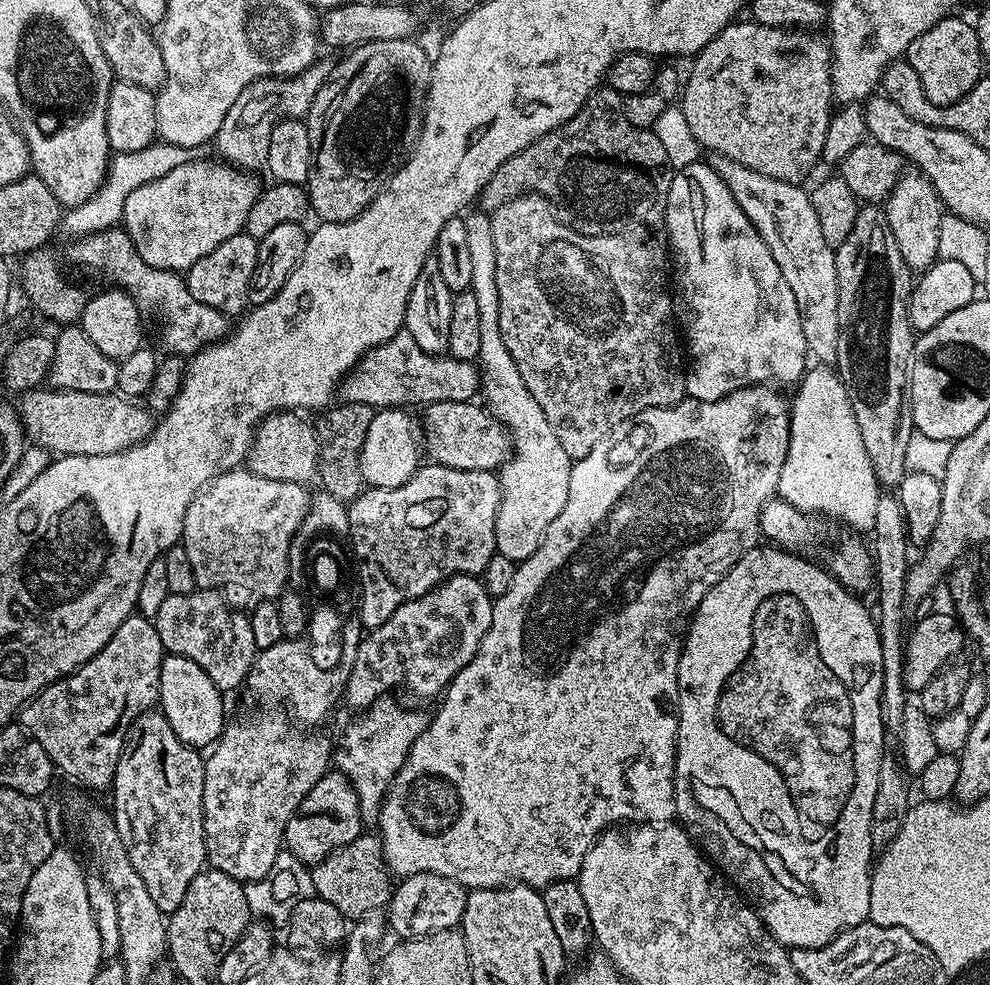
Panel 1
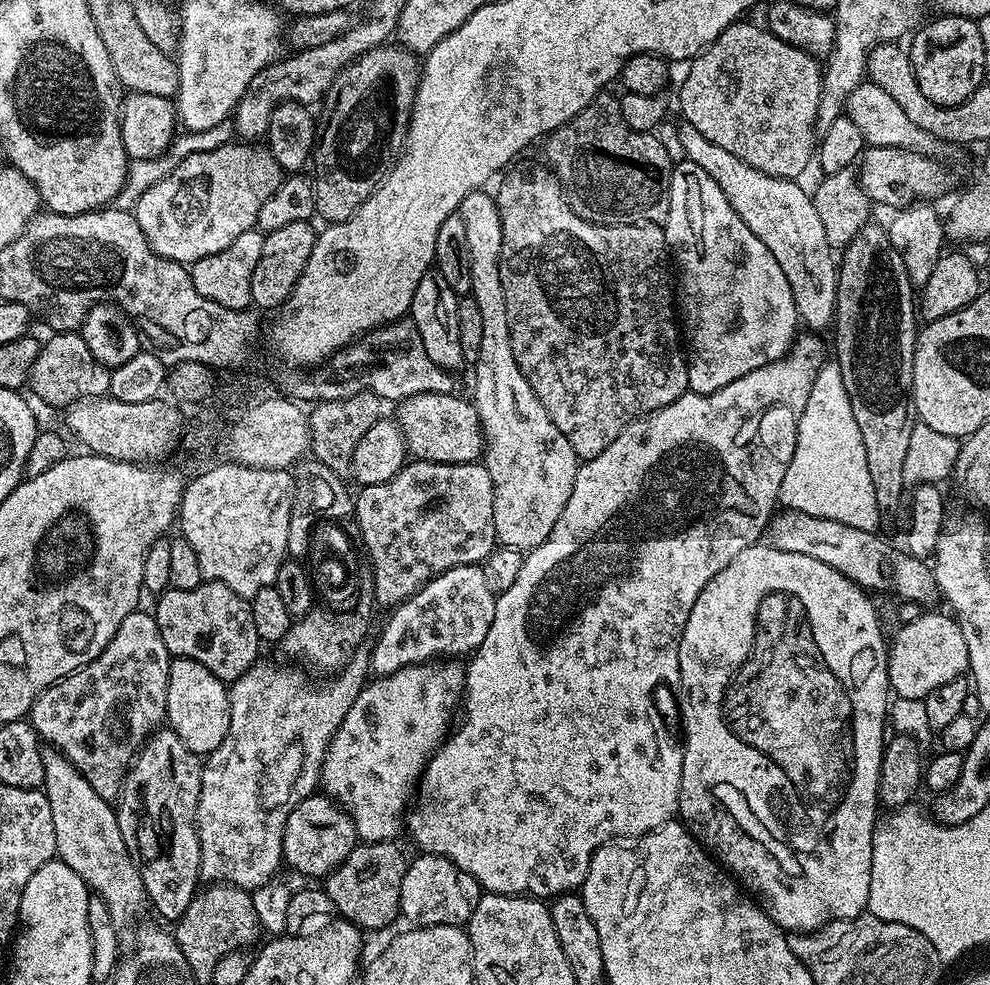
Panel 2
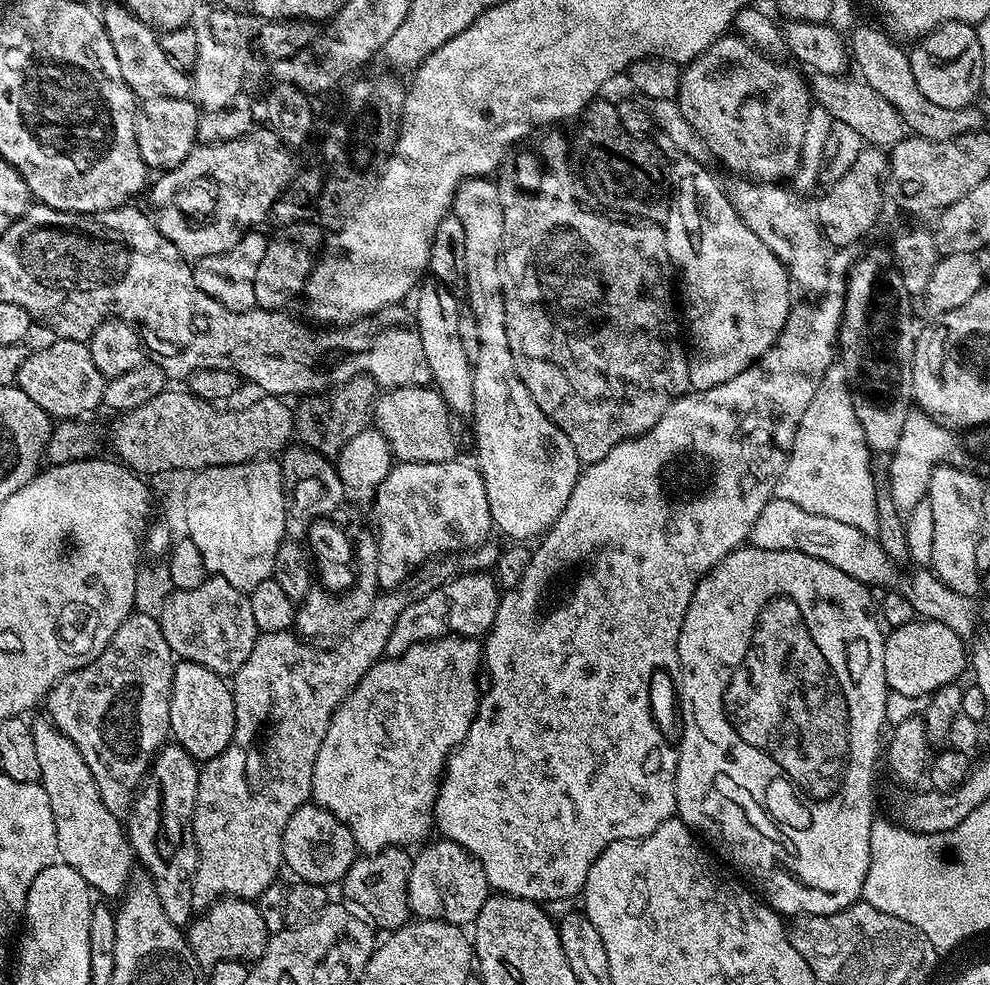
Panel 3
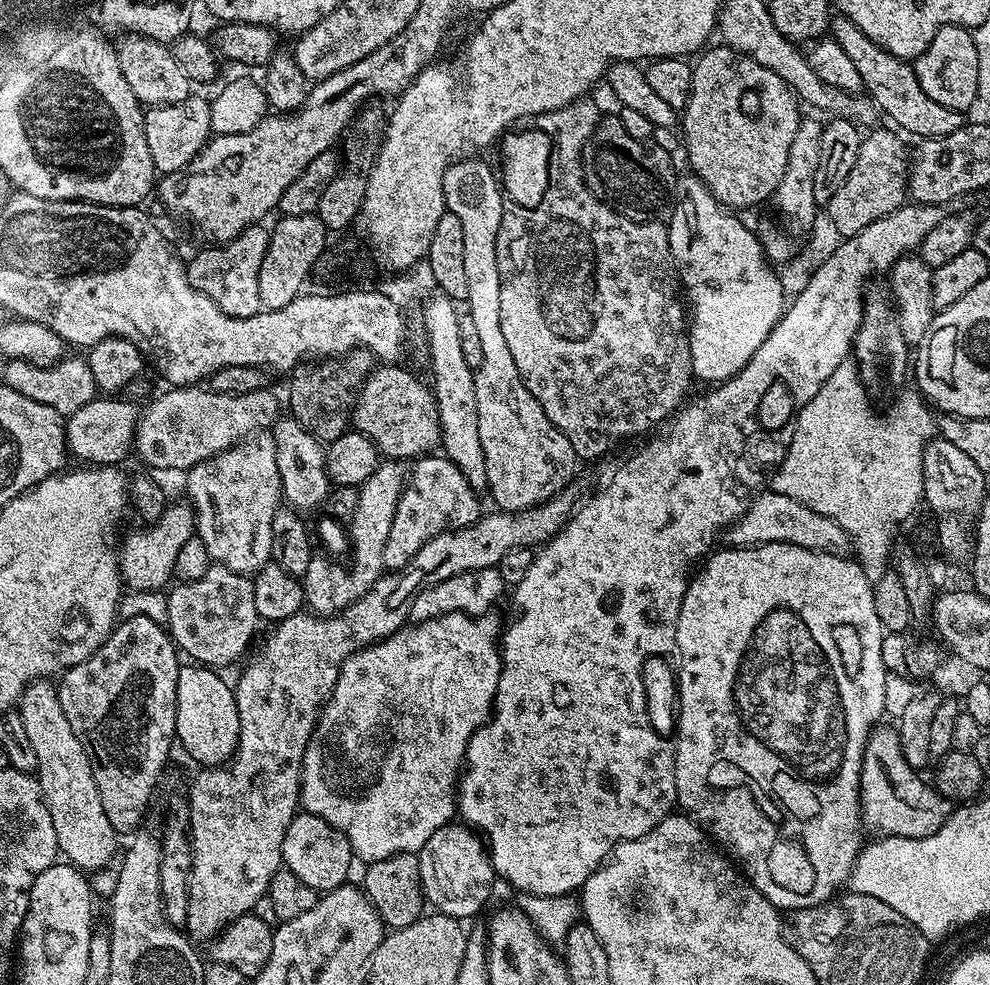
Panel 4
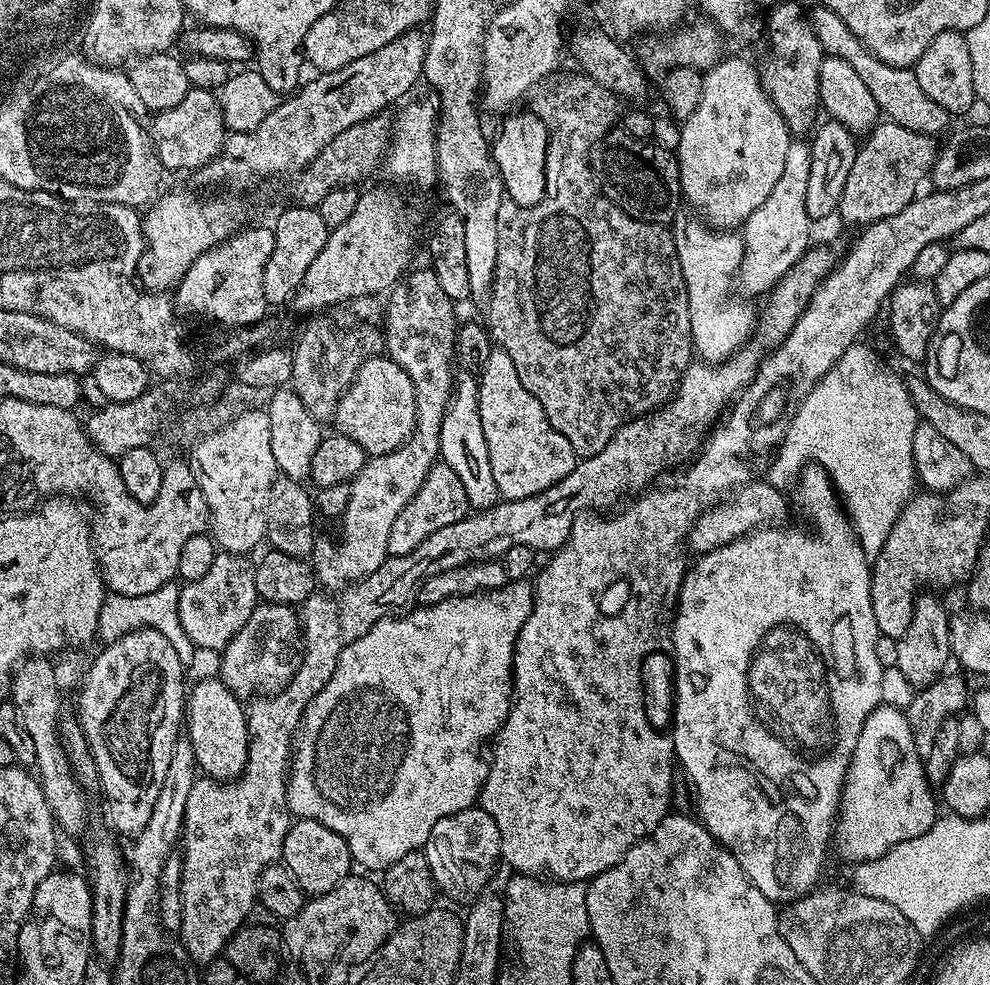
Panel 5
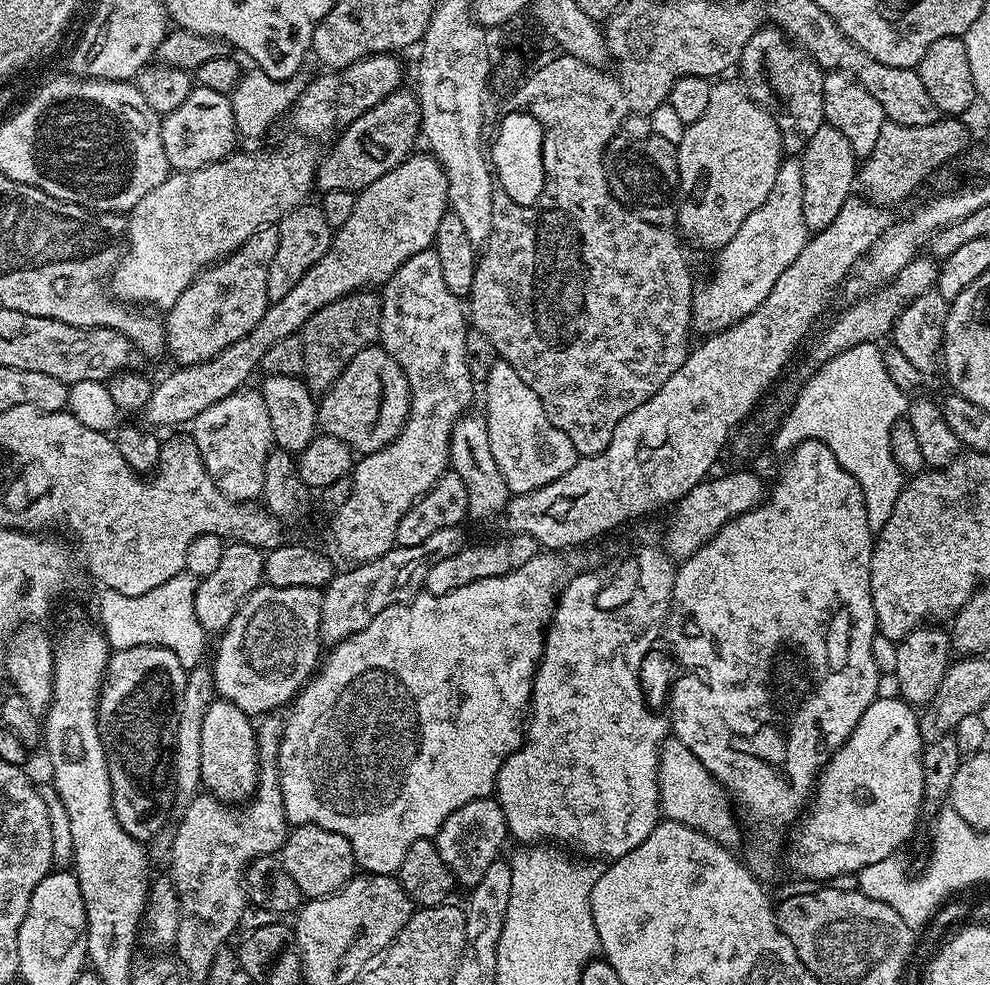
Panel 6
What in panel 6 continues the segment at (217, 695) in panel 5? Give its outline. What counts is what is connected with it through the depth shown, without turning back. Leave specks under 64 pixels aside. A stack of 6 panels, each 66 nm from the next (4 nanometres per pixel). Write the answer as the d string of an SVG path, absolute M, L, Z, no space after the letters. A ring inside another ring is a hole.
M213 700L206 718L202 718L201 785L223 804L240 806L252 799L259 780L260 755L253 721L229 700Z

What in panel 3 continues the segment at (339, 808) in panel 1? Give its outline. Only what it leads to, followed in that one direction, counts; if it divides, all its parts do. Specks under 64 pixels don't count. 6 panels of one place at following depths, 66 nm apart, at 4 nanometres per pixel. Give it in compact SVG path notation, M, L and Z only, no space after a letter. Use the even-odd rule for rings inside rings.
M309 802L290 814L290 822L286 822L286 830L282 830L283 867L293 872L296 880L305 880L311 884L332 886L332 883L343 881L344 875L358 858L358 849L354 842L354 834L330 810L319 808Z

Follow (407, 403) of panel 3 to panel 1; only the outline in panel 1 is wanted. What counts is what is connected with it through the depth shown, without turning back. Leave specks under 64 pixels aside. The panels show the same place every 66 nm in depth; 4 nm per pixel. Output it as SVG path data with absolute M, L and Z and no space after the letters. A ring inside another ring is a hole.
M438 402L427 405L423 412L422 444L437 464L454 470L496 472L512 454L512 437L507 428L479 403Z

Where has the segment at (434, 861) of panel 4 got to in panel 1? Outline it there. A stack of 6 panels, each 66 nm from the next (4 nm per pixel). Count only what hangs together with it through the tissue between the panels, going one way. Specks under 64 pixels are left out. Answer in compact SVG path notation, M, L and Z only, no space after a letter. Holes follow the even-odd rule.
M419 872L403 877L392 889L392 899L386 909L386 924L397 932L397 937L425 936L442 930L453 930L459 925L466 910L469 889L450 878L438 874Z

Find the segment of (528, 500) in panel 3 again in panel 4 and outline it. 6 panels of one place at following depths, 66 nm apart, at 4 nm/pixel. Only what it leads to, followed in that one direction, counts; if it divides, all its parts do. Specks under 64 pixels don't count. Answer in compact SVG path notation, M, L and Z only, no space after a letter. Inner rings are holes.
M465 158L457 160L446 170L444 175L444 206L445 209L454 214L458 214L458 218L462 218L462 247L465 252L462 253L462 259L466 262L466 278L470 278L470 294L466 301L467 311L474 318L474 330L478 333L478 338L482 342L482 366L478 366L474 370L476 377L476 385L474 386L474 398L478 398L478 439L482 442L482 454L486 454L486 478L488 486L487 495L492 495L492 500L497 509L502 512L521 512L527 508L533 508L539 504L545 504L551 496L556 496L566 487L573 483L572 475L576 472L576 464L578 465L578 457L576 451L570 446L568 436L562 434L550 422L550 418L546 418L546 414L542 410L542 406L538 406L538 402L534 398L534 394L530 394L530 390L526 390L526 386L522 382L522 378L518 374L518 366L514 366L514 358L510 354L510 349L506 347L506 337L502 334L502 320L500 318L500 305L502 286L500 285L500 275L498 274L498 230L502 222L502 210L506 206L506 197L502 191L501 181L498 179L497 173L492 173L492 168L488 164L483 164L477 158Z

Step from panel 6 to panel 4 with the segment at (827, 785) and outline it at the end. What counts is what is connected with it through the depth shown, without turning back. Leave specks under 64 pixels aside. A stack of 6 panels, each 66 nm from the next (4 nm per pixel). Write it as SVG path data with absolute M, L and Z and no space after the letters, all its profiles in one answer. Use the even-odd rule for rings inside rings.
M880 726L866 742L860 771L860 818L873 837L926 838L950 818L953 801L938 798L935 787L916 788L917 773L902 758L895 727Z

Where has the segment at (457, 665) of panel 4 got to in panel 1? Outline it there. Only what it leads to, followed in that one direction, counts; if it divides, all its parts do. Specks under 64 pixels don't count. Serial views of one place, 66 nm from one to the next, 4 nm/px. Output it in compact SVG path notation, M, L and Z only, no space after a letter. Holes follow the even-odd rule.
M396 698L375 700L369 708L359 713L357 720L348 724L348 729L341 738L339 747L334 752L335 767L354 786L358 794L360 817L365 825L375 825L380 818L380 807L388 787L403 766L408 752L417 738L428 728L429 717L420 712L411 712L403 708Z

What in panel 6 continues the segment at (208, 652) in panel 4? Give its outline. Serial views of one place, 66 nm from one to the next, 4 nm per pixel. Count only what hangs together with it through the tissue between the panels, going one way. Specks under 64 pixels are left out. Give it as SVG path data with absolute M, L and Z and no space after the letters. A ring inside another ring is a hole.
M229 543L218 567L197 583L194 614L198 614L198 622L204 627L205 633L222 634L227 630L244 599L264 580L264 557L265 553L254 546Z

